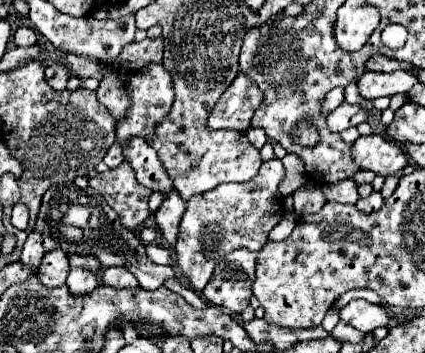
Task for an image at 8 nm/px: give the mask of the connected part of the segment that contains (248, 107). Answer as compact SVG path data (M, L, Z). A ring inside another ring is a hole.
M237 76L211 108L205 126L209 130L225 128L245 132L249 128L251 114L255 112L255 106L259 106L261 100L263 94L259 94L259 88L253 86L251 78Z

